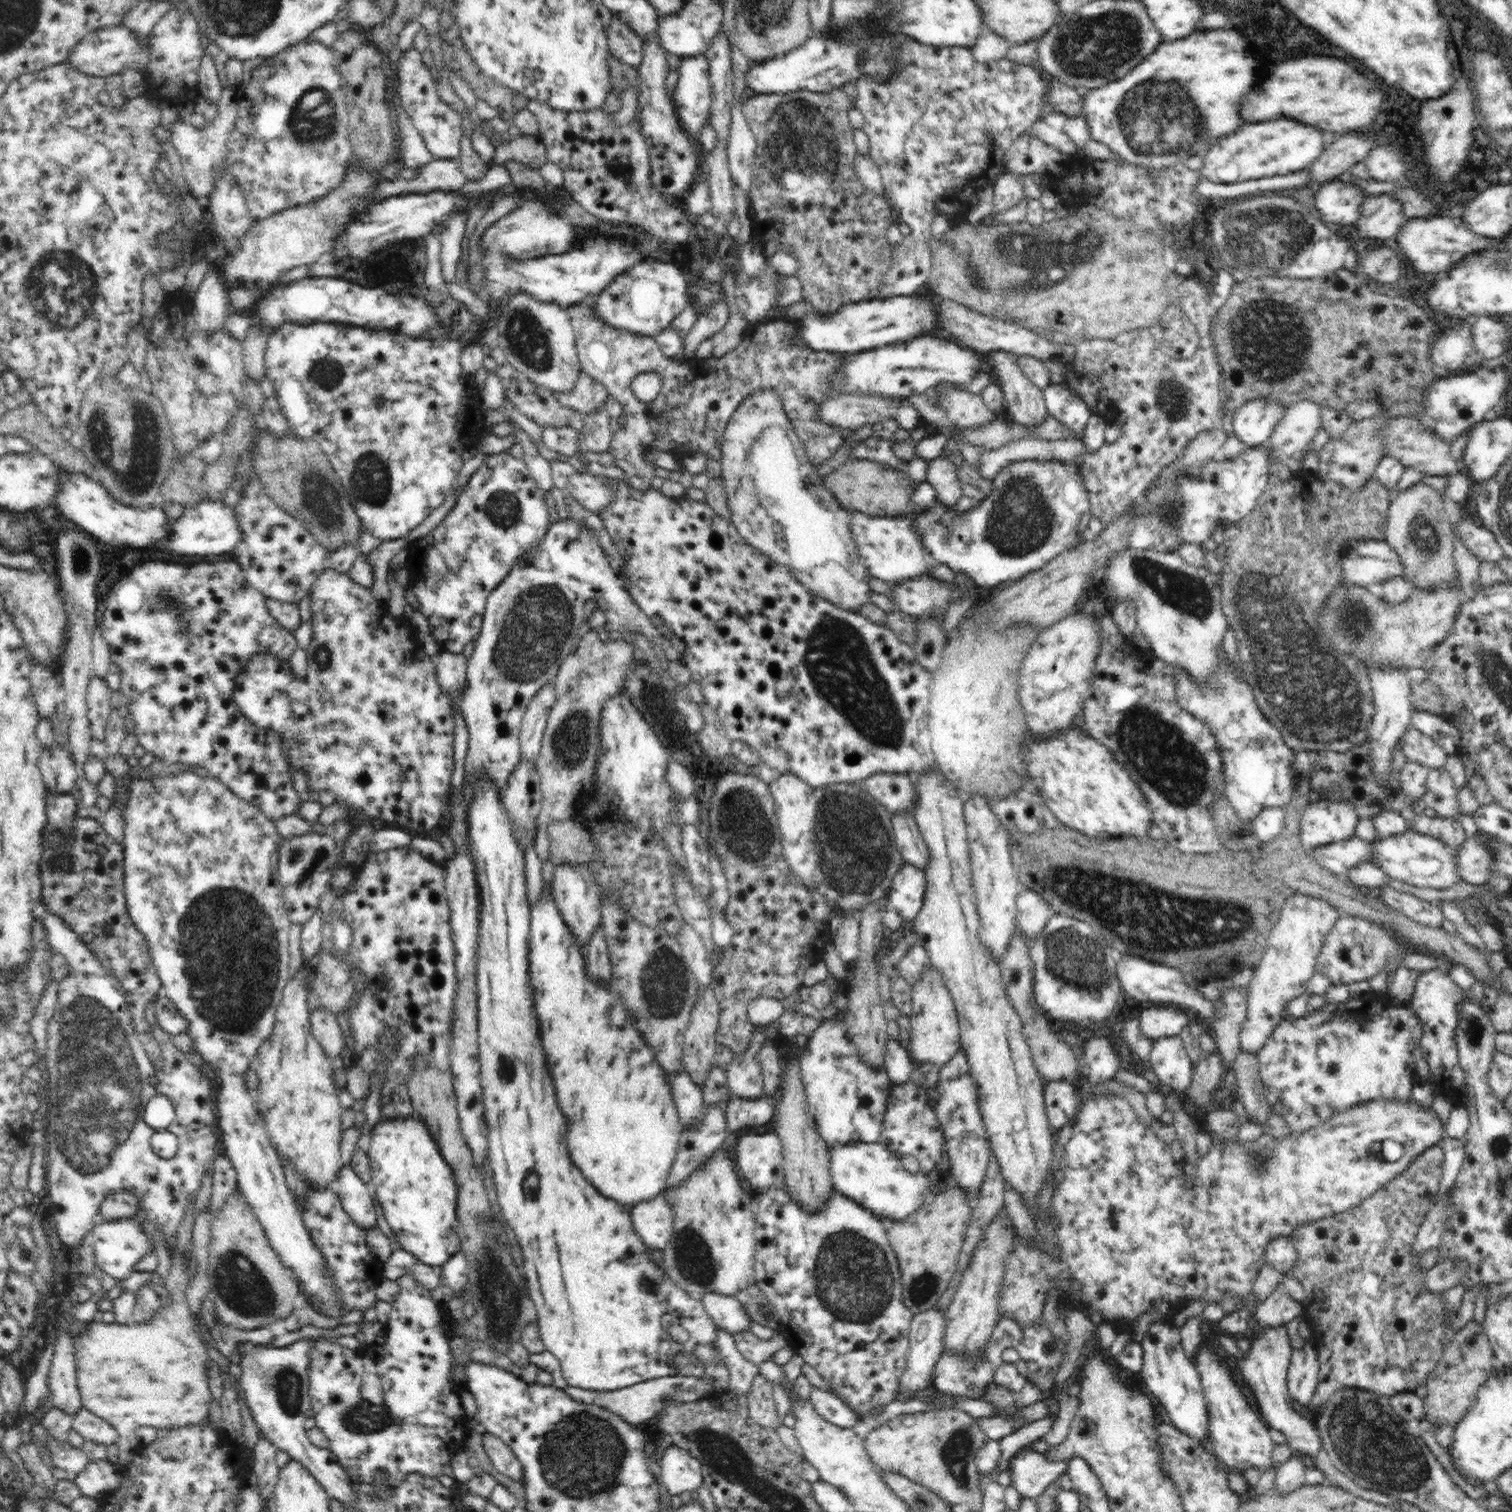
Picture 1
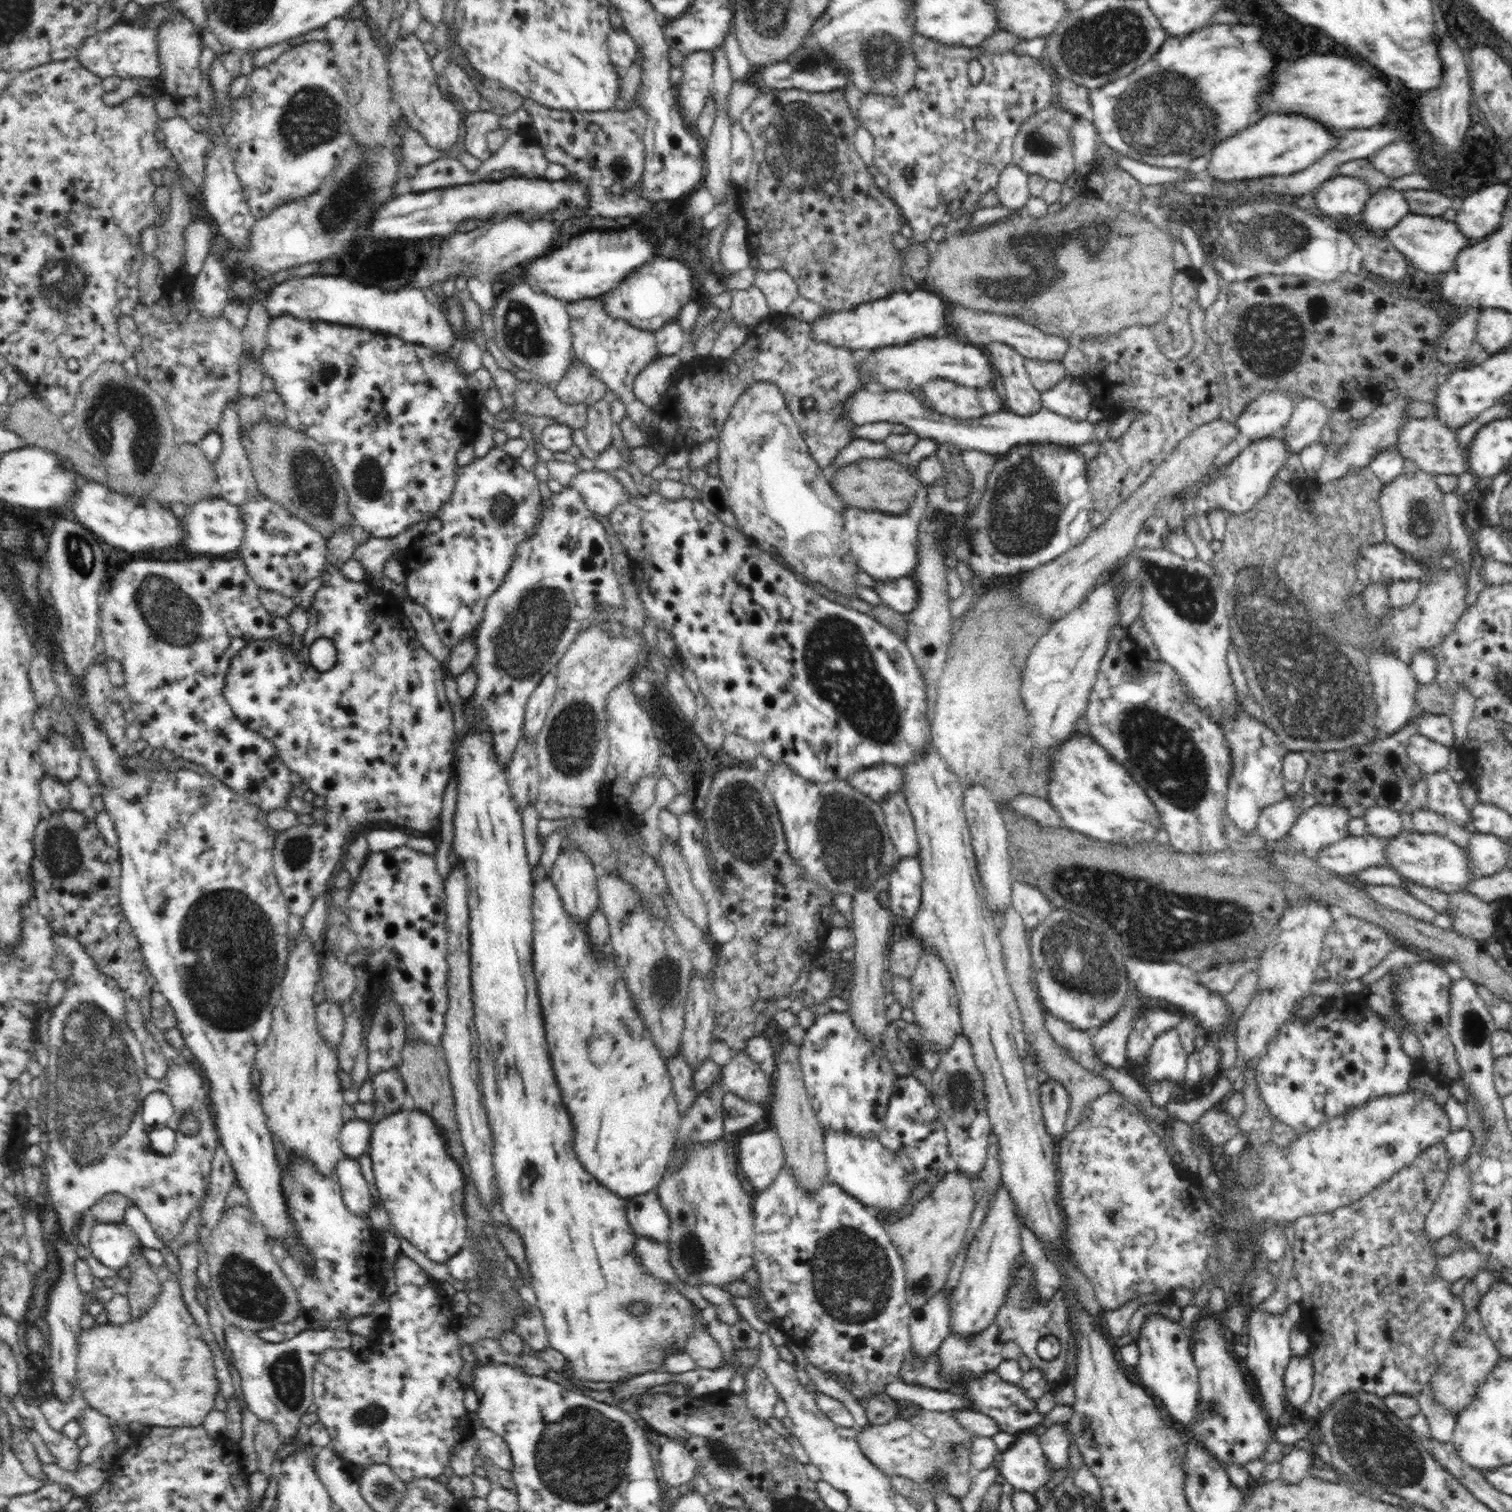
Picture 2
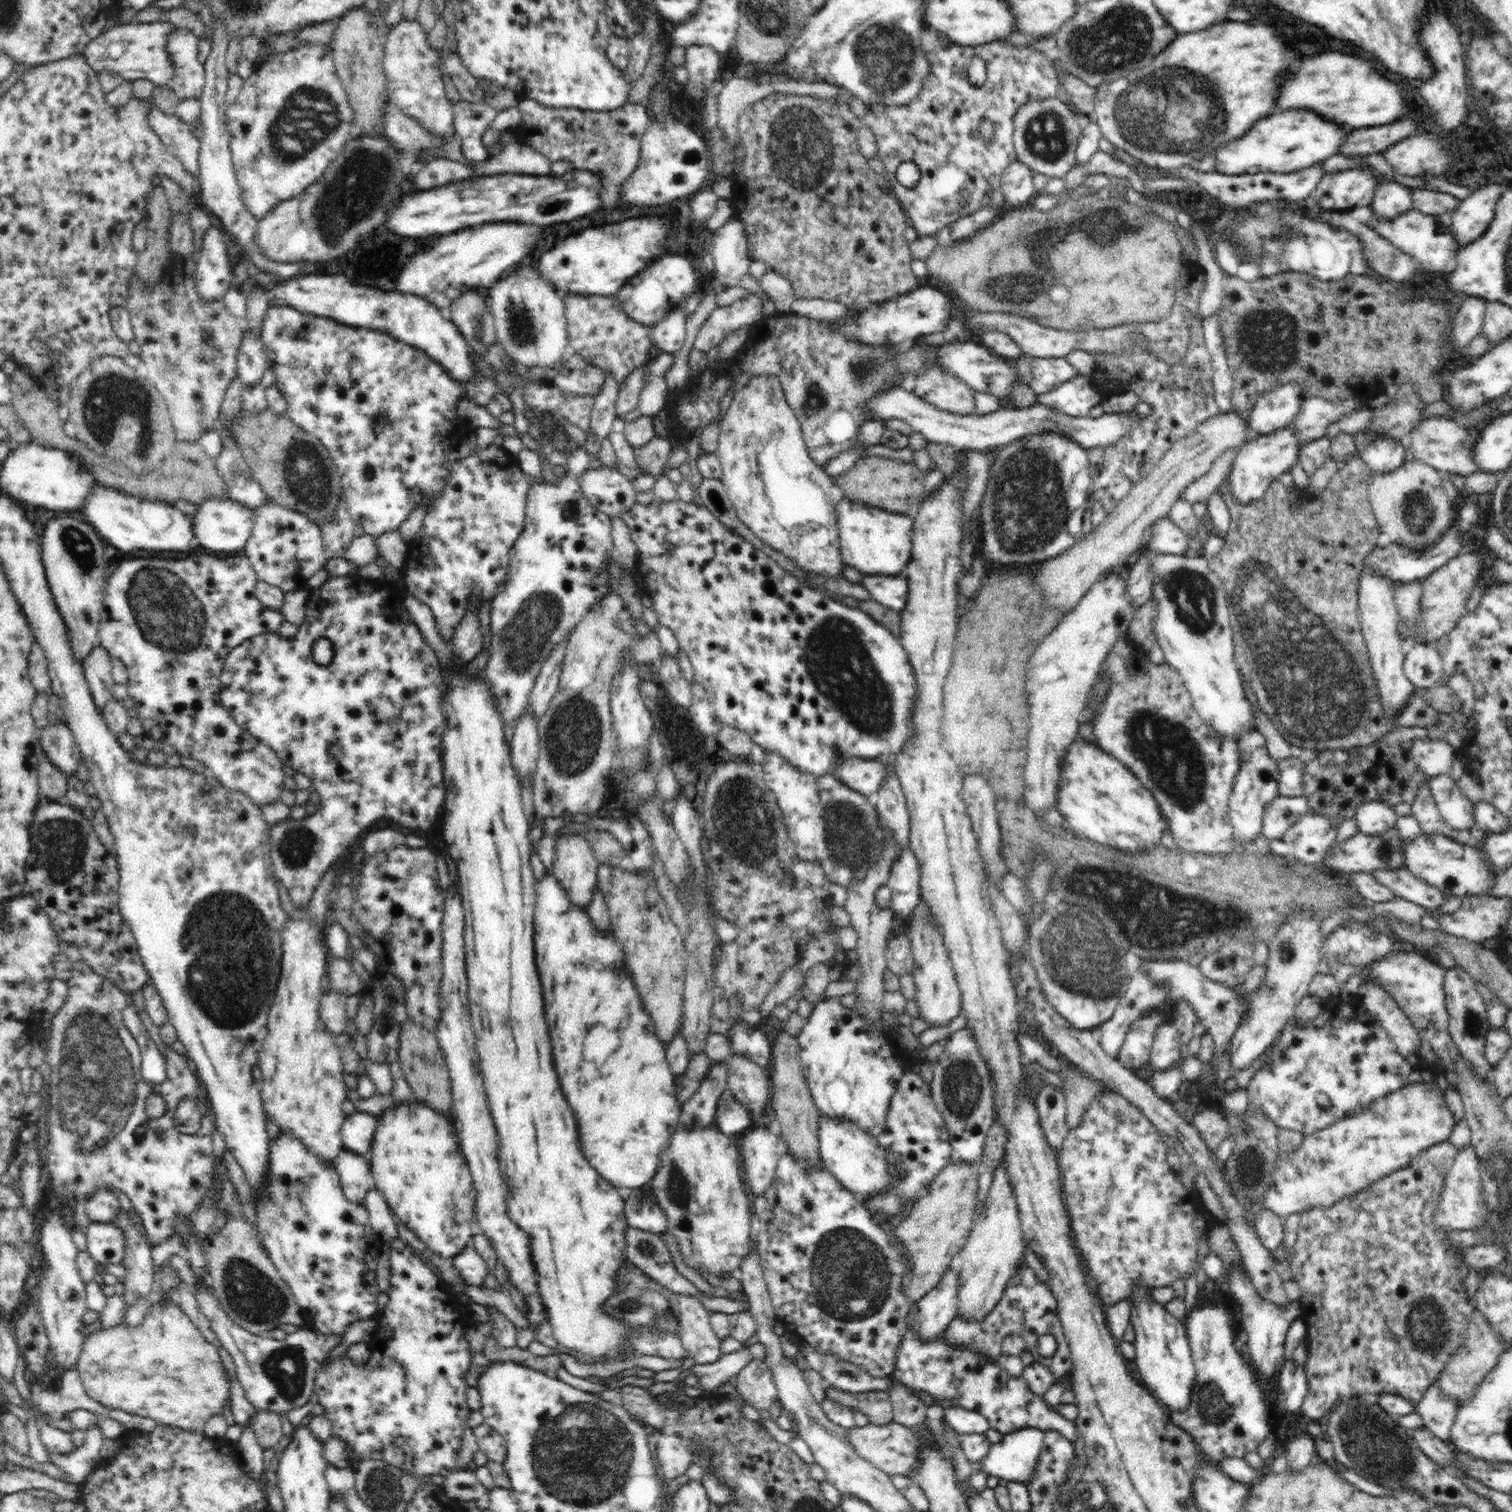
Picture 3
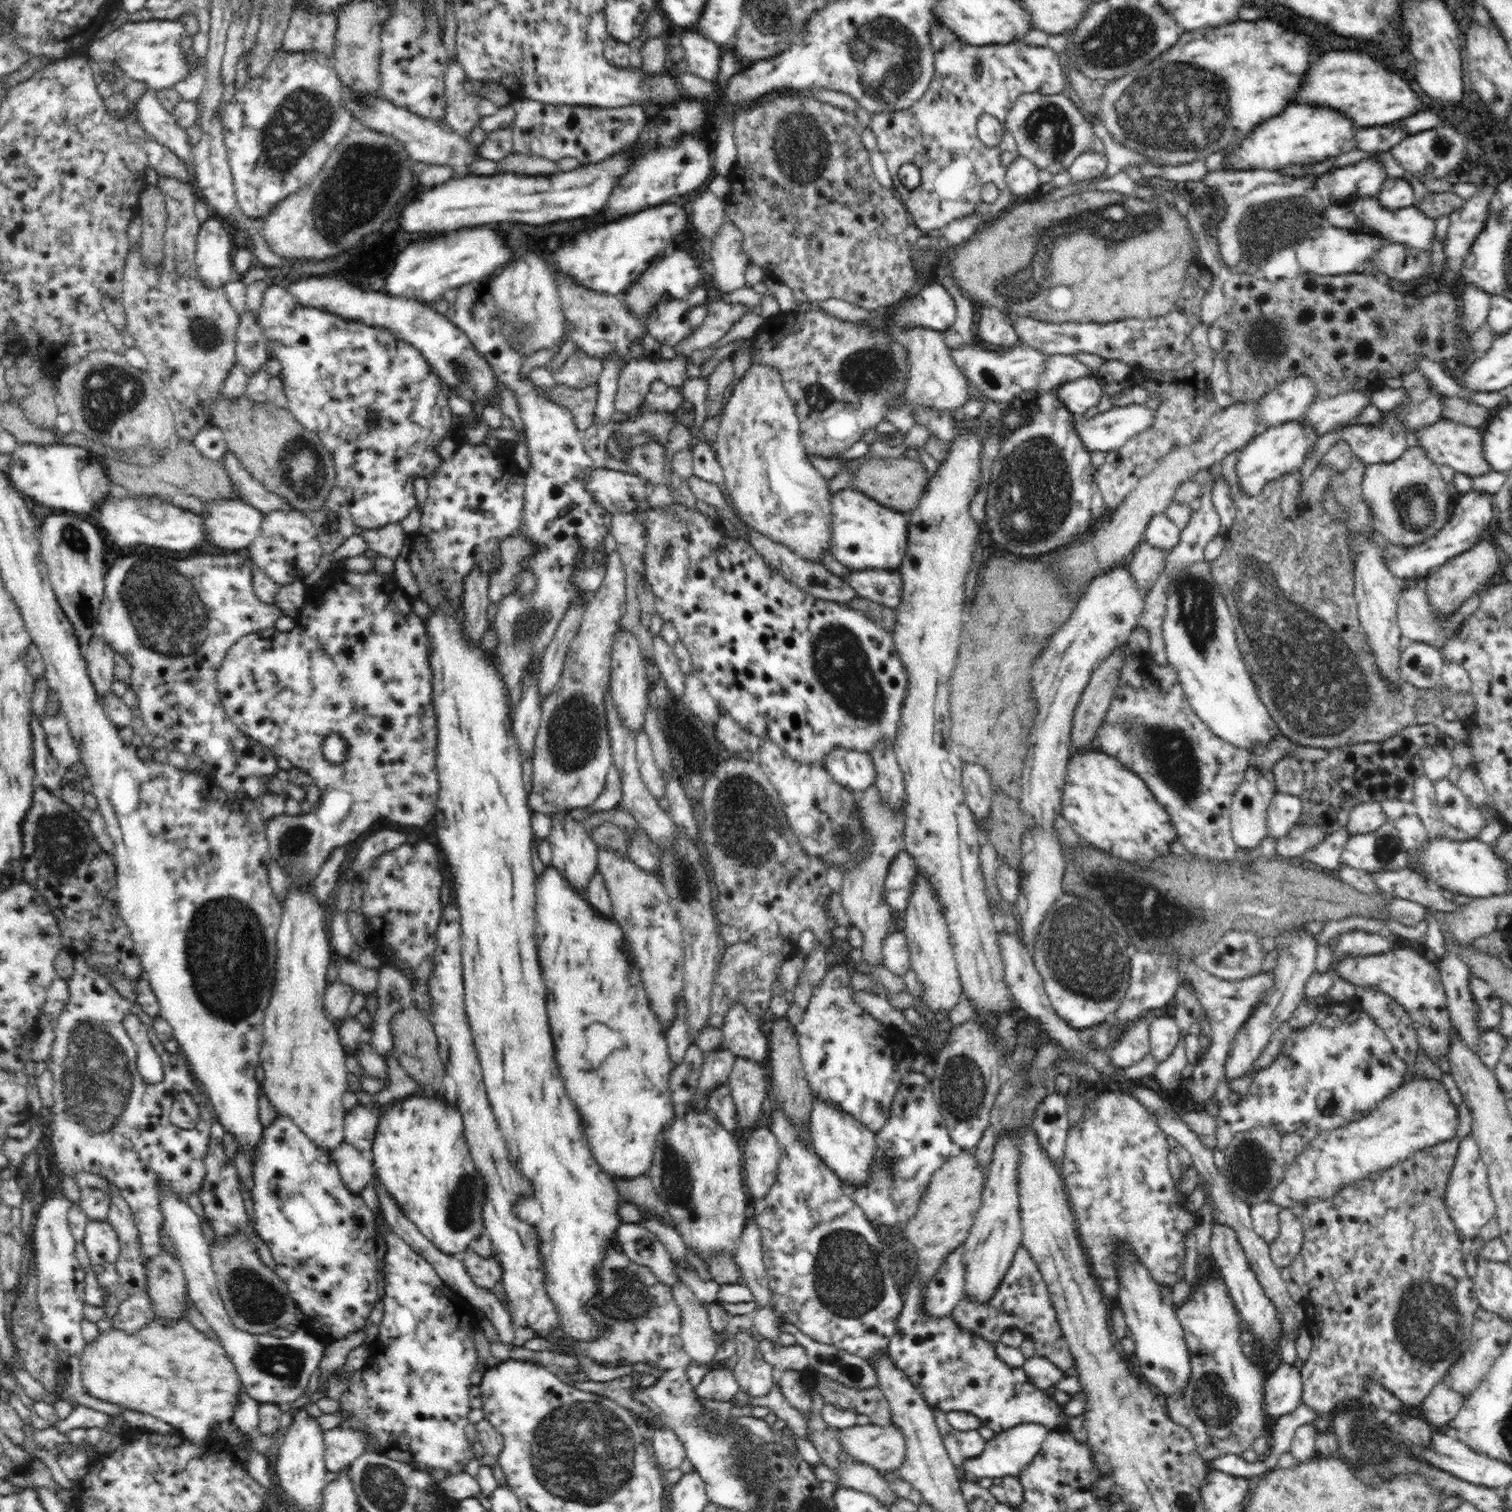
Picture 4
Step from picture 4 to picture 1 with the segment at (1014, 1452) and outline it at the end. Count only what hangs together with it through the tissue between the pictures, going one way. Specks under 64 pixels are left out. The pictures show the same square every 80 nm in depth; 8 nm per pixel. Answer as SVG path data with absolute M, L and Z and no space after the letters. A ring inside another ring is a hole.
M1022 1448L1014 1454L1007 1467L1011 1476L1011 1484L1022 1497L1034 1499L1067 1472L1067 1461L1050 1462L1045 1455L1037 1451Z

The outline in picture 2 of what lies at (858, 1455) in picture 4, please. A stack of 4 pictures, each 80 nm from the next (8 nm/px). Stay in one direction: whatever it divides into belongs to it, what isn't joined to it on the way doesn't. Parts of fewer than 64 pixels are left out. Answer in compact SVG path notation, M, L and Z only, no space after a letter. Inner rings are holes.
M922 1411L916 1414L916 1418L912 1418L912 1420L903 1420L896 1417L888 1423L870 1424L868 1428L863 1428L858 1432L856 1441L862 1449L862 1453L874 1463L874 1466L889 1477L894 1475L903 1476L922 1485L930 1482L932 1478L943 1478L949 1495L961 1500L970 1490L970 1482L972 1482L970 1472L973 1468L970 1464L970 1448L972 1448L972 1438L977 1435L964 1429L954 1420L952 1415L950 1411Z

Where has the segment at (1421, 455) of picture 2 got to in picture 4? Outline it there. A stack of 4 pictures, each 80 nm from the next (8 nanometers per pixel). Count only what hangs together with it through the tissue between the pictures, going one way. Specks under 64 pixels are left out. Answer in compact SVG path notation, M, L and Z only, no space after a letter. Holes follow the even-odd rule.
M1440 419L1417 431L1418 446L1436 465L1446 465L1455 472L1477 477L1492 471L1483 455L1484 427L1472 427L1450 419Z

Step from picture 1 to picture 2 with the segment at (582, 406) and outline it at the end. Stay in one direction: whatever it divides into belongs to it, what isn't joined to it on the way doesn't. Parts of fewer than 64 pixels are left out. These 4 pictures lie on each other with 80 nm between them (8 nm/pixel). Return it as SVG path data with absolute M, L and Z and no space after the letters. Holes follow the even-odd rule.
M578 360L572 361L564 378L553 387L557 397L566 404L596 404L608 393L607 386Z

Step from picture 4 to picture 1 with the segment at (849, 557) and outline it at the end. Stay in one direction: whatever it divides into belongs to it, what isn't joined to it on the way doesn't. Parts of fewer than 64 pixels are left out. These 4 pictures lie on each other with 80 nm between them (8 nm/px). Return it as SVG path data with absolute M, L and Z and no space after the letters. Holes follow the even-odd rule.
M853 511L849 525L856 551L872 577L896 585L929 574L938 566L939 562L923 547L920 533L911 526L908 515L882 517Z

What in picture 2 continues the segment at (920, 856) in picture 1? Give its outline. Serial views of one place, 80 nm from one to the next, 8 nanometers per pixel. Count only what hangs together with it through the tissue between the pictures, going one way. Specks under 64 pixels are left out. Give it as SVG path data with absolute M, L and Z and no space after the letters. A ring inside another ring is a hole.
M897 793L881 802L886 826L895 852L900 858L918 857L918 837L914 821L903 793Z

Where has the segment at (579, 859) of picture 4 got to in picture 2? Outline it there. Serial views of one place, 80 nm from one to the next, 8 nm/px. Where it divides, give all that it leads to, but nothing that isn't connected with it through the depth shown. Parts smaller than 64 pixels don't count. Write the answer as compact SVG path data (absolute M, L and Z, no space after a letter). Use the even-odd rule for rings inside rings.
M566 846L555 860L548 878L554 883L555 889L563 902L565 911L575 918L576 922L587 924L592 912L600 905L597 878L599 870L592 864L577 846Z

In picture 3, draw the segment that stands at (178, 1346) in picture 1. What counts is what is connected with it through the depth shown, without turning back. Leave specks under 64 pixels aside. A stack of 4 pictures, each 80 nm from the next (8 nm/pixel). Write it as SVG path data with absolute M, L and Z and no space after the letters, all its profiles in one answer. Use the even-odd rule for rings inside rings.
M173 1295L170 1299L161 1298L152 1304L138 1326L120 1323L85 1335L83 1350L76 1365L87 1395L102 1406L152 1418L160 1425L202 1431L210 1416L222 1416L222 1407L230 1396L230 1380L217 1348L217 1345L206 1341L180 1308L177 1296Z

